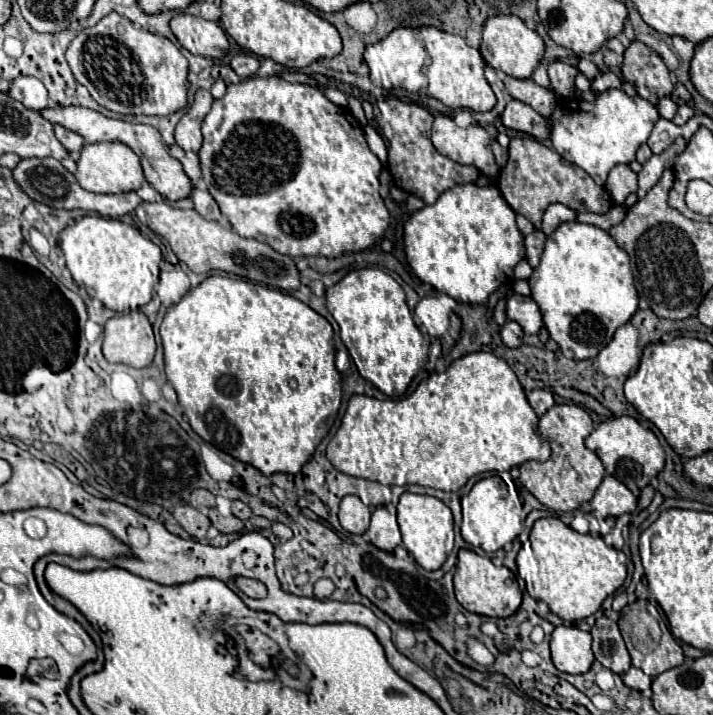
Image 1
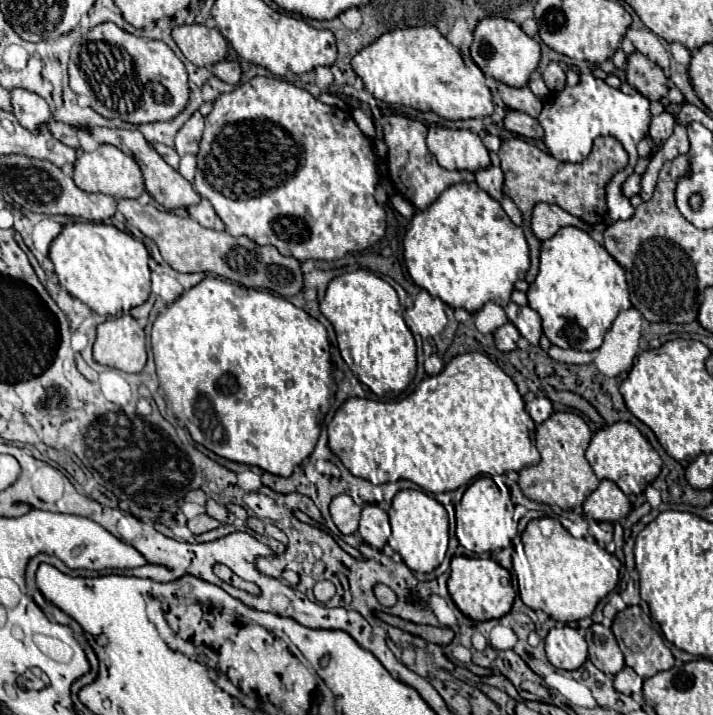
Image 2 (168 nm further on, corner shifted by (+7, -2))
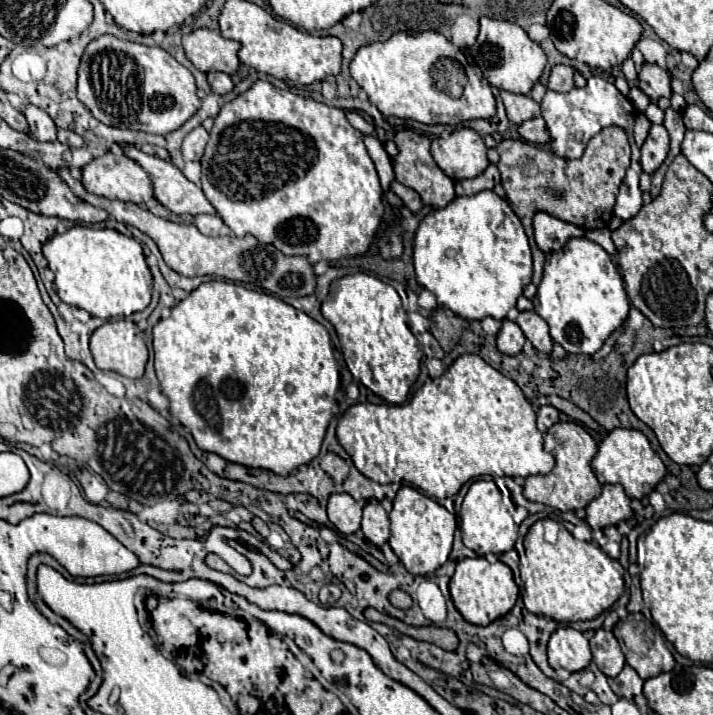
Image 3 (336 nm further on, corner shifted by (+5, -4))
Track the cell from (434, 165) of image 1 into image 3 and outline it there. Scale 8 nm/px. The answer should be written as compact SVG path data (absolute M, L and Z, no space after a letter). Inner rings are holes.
M398 131L394 137L400 153L392 159L394 165L394 179L410 189L414 189L424 205L432 205L432 207L446 207L454 197L454 181L450 177L444 175L444 171L434 163L432 155L430 155L430 139L424 135L416 135L414 131Z

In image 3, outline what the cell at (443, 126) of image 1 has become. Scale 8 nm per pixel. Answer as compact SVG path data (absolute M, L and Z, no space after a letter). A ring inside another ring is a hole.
M460 127L448 137L434 139L432 157L452 181L478 177L488 167L486 145L470 127Z

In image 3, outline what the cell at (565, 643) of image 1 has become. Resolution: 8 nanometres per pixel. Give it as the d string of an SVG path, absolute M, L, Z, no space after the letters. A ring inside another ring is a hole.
M570 625L558 627L548 641L548 663L552 669L566 669L570 673L582 671L590 665L592 652L589 640Z

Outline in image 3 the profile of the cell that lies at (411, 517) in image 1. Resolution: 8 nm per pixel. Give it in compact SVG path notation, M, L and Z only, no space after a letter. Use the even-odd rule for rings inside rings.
M400 487L393 501L390 519L390 547L404 563L412 575L432 575L440 565L449 559L452 549L457 520L454 514L448 513L440 503L426 497L414 487Z

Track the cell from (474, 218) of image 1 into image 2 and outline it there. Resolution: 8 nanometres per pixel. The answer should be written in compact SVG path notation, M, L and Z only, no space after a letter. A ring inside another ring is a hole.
M456 183L448 187L428 209L416 211L410 221L410 229L404 235L404 263L412 281L426 289L432 297L440 297L454 309L466 309L476 313L484 303L492 301L500 307L510 303L514 281L524 279L530 267L528 245L522 227L516 227L502 205L482 191L476 183Z

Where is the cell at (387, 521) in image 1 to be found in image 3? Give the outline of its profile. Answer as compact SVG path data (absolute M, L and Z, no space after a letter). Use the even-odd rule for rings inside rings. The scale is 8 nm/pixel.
M370 501L364 507L362 517L362 533L368 541L372 541L376 547L384 545L390 537L390 519L384 507L378 501Z

